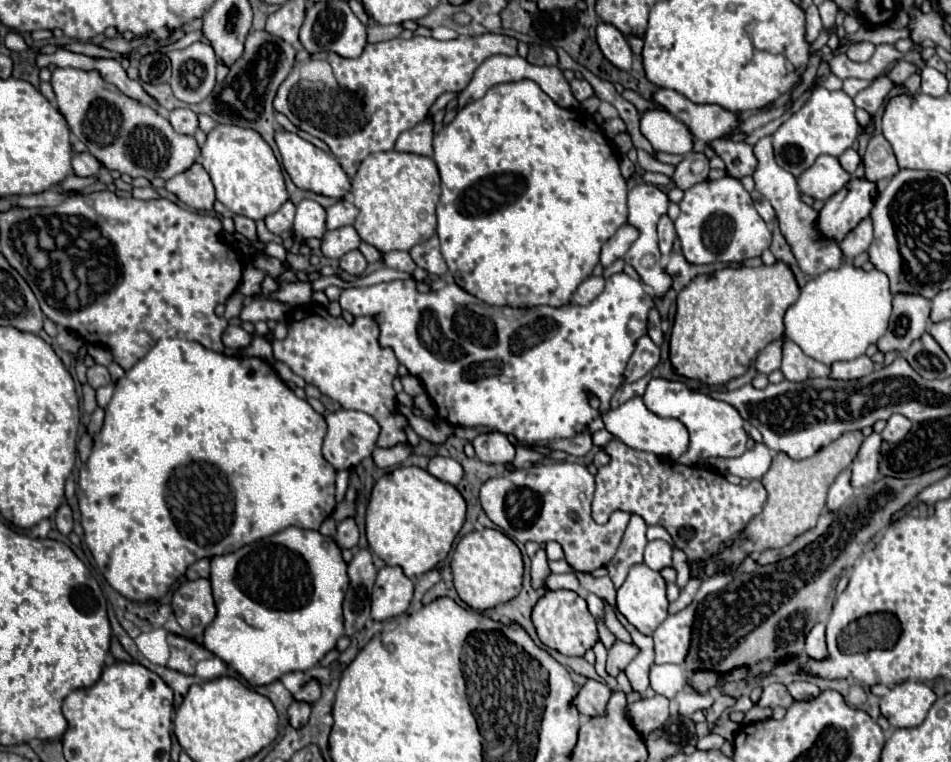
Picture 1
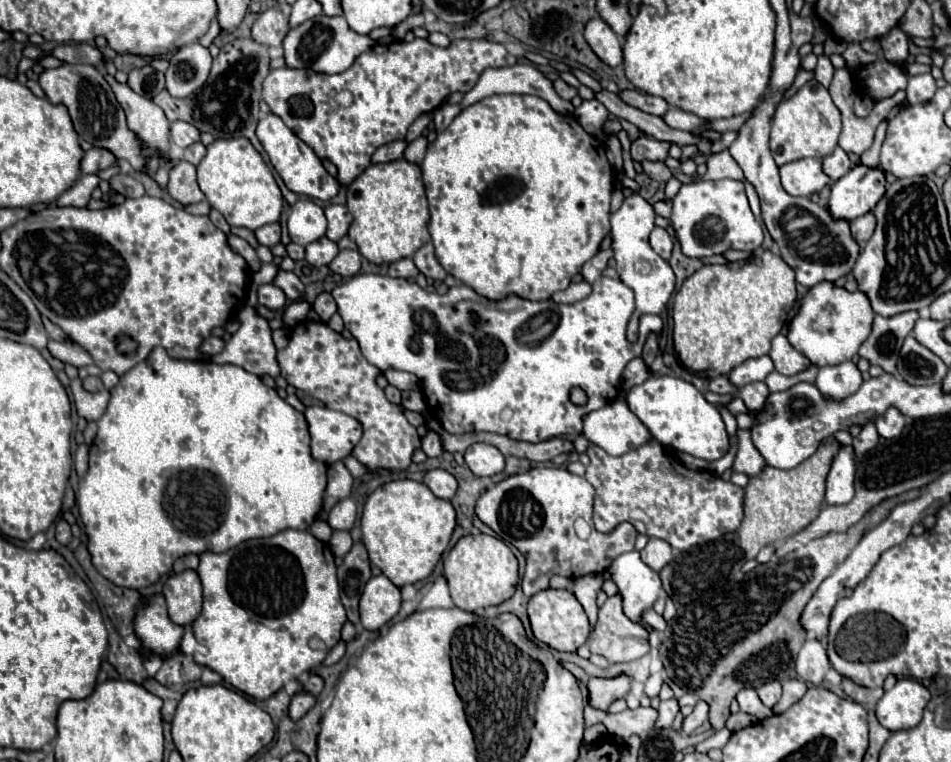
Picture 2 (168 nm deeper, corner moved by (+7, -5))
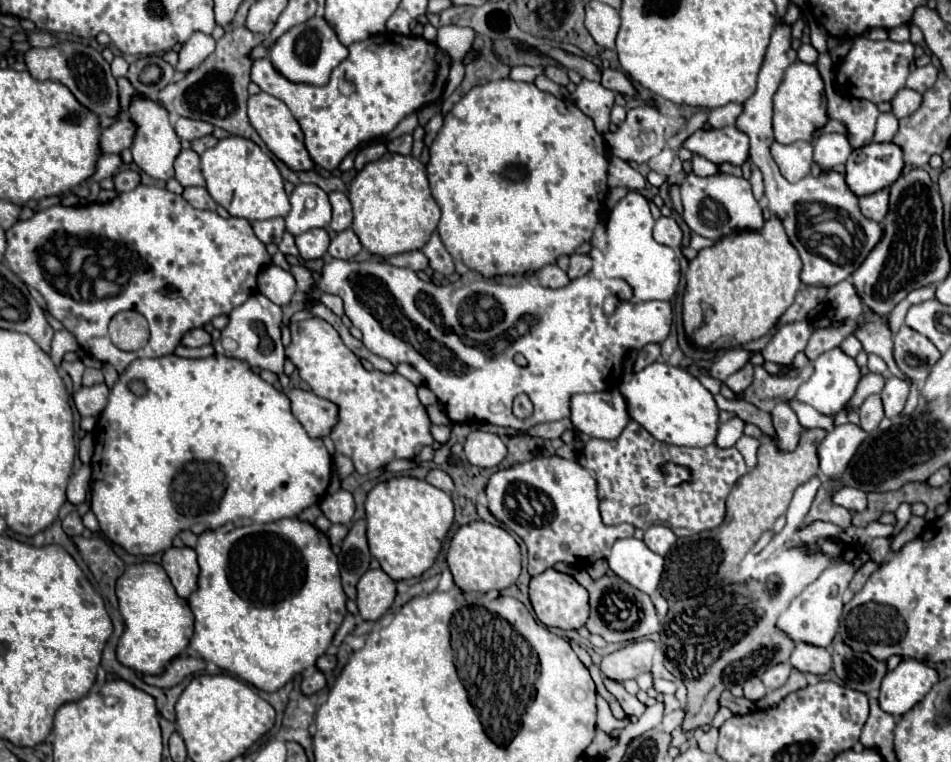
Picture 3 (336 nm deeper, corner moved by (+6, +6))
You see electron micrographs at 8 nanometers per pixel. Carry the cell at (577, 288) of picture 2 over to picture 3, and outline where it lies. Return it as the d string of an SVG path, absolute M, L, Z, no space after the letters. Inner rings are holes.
M548 264L548 266L540 268L538 272L534 272L534 276L542 286L548 286L548 288L562 288L570 282L566 272L560 270L556 264Z

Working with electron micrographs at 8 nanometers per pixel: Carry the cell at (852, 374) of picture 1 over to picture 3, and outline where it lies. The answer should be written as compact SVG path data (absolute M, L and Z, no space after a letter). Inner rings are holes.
M832 348L814 360L814 374L798 388L796 398L804 404L814 406L824 416L836 416L848 406L858 380L860 380L860 368L856 366L854 358L846 356L840 348Z

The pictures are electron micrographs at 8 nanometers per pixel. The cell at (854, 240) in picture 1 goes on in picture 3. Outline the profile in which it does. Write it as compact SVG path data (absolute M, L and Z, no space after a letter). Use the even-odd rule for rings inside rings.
M888 188L868 196L860 196L860 208L866 218L882 222L884 214L888 214Z

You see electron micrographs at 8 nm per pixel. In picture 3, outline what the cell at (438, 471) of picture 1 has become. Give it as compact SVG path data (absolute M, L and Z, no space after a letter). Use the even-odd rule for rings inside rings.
M434 468L434 470L430 470L428 472L428 478L426 478L432 486L436 486L436 488L440 488L440 490L444 490L444 492L452 492L454 490L454 482L452 482L452 478L446 474L446 472L442 472L442 470L438 470L438 468Z

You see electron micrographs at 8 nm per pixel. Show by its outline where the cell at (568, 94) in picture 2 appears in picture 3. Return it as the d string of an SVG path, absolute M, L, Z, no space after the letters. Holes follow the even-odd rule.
M546 66L544 76L548 76L552 82L556 82L560 86L566 86L570 82L568 74L566 74L566 68L562 68L562 66Z

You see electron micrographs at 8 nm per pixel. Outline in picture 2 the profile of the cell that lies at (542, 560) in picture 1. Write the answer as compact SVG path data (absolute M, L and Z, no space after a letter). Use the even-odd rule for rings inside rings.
M535 467L529 469L529 473L511 475L499 481L477 499L477 517L489 525L501 541L525 553L526 569L521 587L527 597L547 589L553 575L581 577L587 573L601 573L615 557L633 549L635 527L627 521L611 533L599 533L593 529L585 541L575 535L573 521L577 517L583 517L591 525L593 495L595 489L585 477L573 475L563 467Z

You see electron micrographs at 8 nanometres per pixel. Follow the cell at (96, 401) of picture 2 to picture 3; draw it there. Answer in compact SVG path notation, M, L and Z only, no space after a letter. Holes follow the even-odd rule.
M96 384L96 386L82 386L76 394L74 394L74 402L76 408L80 412L80 416L100 416L106 402L108 402L108 386L106 384Z

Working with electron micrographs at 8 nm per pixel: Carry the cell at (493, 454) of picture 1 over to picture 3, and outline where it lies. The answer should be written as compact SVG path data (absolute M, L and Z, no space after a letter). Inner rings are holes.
M474 430L464 442L464 456L474 466L492 468L506 458L506 446L500 436Z

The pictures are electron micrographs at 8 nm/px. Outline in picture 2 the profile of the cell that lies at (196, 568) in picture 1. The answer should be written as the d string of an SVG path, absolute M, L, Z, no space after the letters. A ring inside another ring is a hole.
M185 555L185 557L175 561L173 573L181 573L183 569L197 569L197 565L199 565L199 557L197 555Z

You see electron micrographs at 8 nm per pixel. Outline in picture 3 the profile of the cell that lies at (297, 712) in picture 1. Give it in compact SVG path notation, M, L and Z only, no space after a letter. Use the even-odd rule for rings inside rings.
M316 670L312 676L306 676L306 678L302 680L302 692L304 692L304 694L314 694L314 692L322 690L324 686L326 686L326 676L324 676L324 672L320 672L320 670Z

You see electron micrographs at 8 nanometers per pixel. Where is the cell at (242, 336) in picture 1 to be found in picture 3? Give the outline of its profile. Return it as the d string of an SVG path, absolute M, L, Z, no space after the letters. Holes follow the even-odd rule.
M194 328L190 330L188 334L184 334L184 338L180 340L184 346L204 346L204 344L210 344L210 336L202 330L202 328Z

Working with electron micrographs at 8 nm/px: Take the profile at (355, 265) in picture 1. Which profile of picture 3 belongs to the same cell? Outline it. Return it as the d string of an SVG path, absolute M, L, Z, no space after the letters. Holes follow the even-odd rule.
M348 228L348 230L338 232L338 234L332 238L330 248L328 248L328 254L330 254L332 258L350 260L350 258L354 258L360 250L362 250L362 244L360 244L358 236L354 234L352 228Z

